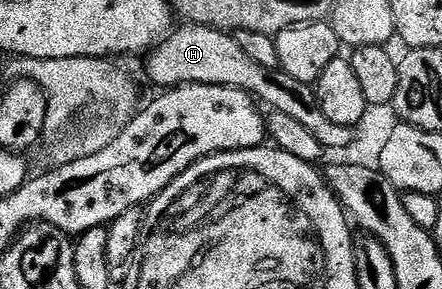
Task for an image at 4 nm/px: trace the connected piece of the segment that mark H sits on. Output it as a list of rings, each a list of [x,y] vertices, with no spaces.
[[[182,25],[171,30],[170,34],[145,56],[146,75],[155,83],[158,89],[173,89],[199,83],[200,85],[220,85],[235,87],[254,96],[255,100],[267,103],[274,113],[288,113],[297,123],[304,125],[322,148],[339,148],[348,146],[355,137],[355,128],[336,125],[328,121],[318,107],[316,91],[311,84],[296,81],[296,77],[288,77],[281,69],[263,69],[250,60],[240,49],[237,38],[214,27],[199,27],[197,25]]]

